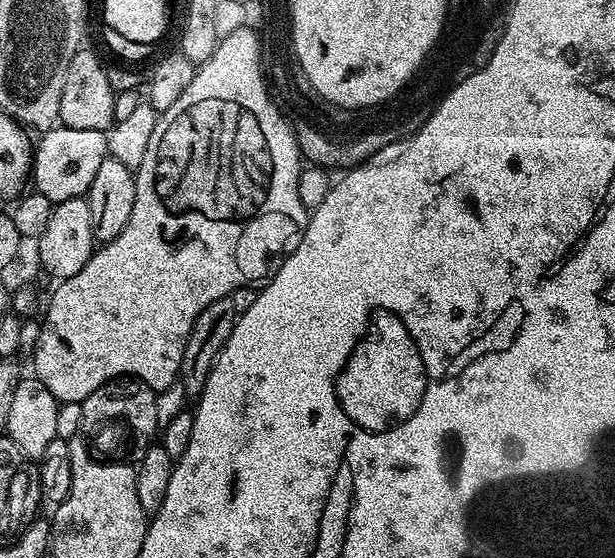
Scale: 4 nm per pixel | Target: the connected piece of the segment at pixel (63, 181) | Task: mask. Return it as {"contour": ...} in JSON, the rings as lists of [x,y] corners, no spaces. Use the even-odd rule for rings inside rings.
{"contour":[[[56,125],[49,131],[42,132],[40,141],[33,151],[33,187],[49,197],[54,205],[70,199],[82,199],[93,185],[93,177],[97,177],[97,169],[101,169],[101,161],[109,156],[107,153],[107,137],[97,129],[69,129]]]}

